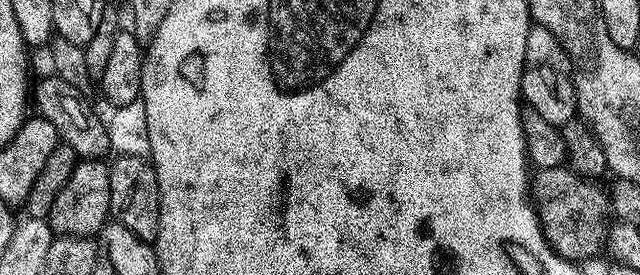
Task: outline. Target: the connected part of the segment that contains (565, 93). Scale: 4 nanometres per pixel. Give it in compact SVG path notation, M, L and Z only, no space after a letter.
M532 24L529 39L525 39L521 97L529 108L537 111L546 122L555 126L561 127L565 123L576 120L577 95L571 60L568 59L561 43L557 43L553 31L545 31L545 27L537 24Z

